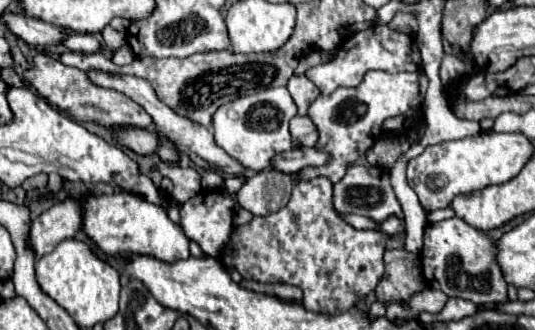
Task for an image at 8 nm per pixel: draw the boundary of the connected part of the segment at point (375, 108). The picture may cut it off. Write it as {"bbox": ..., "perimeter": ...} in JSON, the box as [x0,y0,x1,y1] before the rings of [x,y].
{"bbox":[301,71,427,183],"perimeter":[[[369,71],[361,85],[349,89],[337,89],[329,95],[319,95],[317,101],[309,107],[309,117],[319,129],[317,147],[331,153],[331,161],[323,167],[305,167],[301,169],[301,179],[311,181],[315,177],[327,177],[331,183],[341,181],[349,163],[355,163],[361,155],[367,153],[371,141],[381,135],[383,121],[391,117],[399,117],[409,109],[419,107],[419,81],[427,81],[425,73],[385,73],[385,71]]]}

